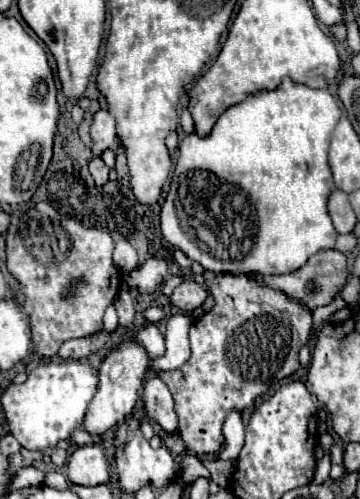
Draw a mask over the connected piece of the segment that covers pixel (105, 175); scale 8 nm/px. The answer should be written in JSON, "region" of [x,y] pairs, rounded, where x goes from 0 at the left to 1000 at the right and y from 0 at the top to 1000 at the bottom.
{"region":[[[258,315],[258,319],[247,323],[247,347],[258,351],[258,359],[264,359],[269,371],[292,371],[292,367],[303,363],[303,343],[308,343],[308,339],[286,327],[281,315]]]}

